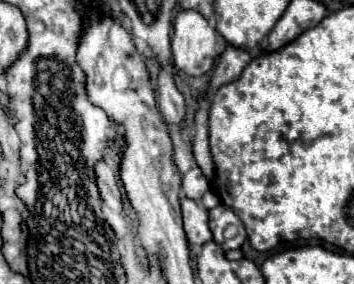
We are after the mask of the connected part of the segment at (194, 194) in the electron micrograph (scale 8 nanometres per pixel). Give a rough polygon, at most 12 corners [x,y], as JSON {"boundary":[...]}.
{"boundary":[[197,166],[183,176],[187,198],[199,202],[209,190]]}

